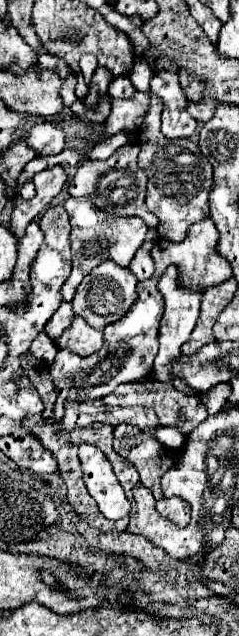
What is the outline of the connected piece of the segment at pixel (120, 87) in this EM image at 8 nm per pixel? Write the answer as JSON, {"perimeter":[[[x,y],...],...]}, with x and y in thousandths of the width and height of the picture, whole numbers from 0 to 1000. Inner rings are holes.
{"perimeter":[[[498,118],[498,121],[473,121],[464,134],[456,134],[456,149],[464,153],[523,153],[523,156],[548,156],[565,153],[573,140],[548,134],[540,121],[531,118]]]}

